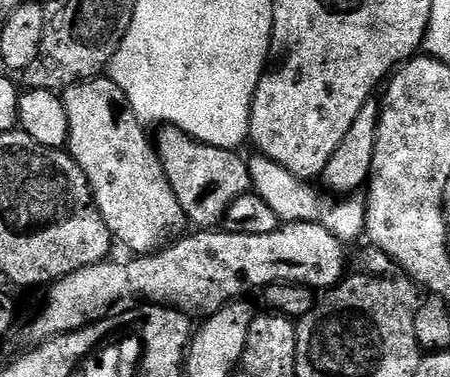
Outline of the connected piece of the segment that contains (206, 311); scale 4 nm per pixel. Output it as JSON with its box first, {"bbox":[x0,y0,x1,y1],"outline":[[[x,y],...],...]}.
{"bbox":[29,221,347,342],"outline":[[[291,221],[271,231],[271,235],[239,235],[206,229],[193,231],[190,237],[176,241],[154,252],[151,259],[129,259],[133,261],[126,265],[116,265],[115,262],[105,259],[75,271],[70,277],[61,278],[48,290],[49,298],[46,299],[41,314],[29,325],[30,342],[48,341],[50,337],[58,337],[60,333],[74,333],[83,327],[94,325],[96,321],[114,316],[122,308],[121,304],[133,307],[141,302],[152,303],[178,309],[190,319],[204,319],[215,315],[215,311],[219,311],[229,302],[248,298],[248,293],[260,294],[272,285],[306,285],[314,291],[328,291],[340,285],[347,277],[346,246],[335,234],[315,221]]]}

